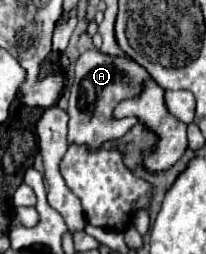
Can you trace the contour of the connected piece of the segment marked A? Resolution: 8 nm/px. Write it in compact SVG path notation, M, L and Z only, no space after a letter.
M88 50L80 54L76 60L76 78L70 86L70 100L68 100L68 144L78 144L96 152L108 140L122 138L138 120L124 118L112 120L112 110L120 100L138 96L144 90L144 82L150 78L148 72L136 64L132 58L118 58L102 54L100 50Z

